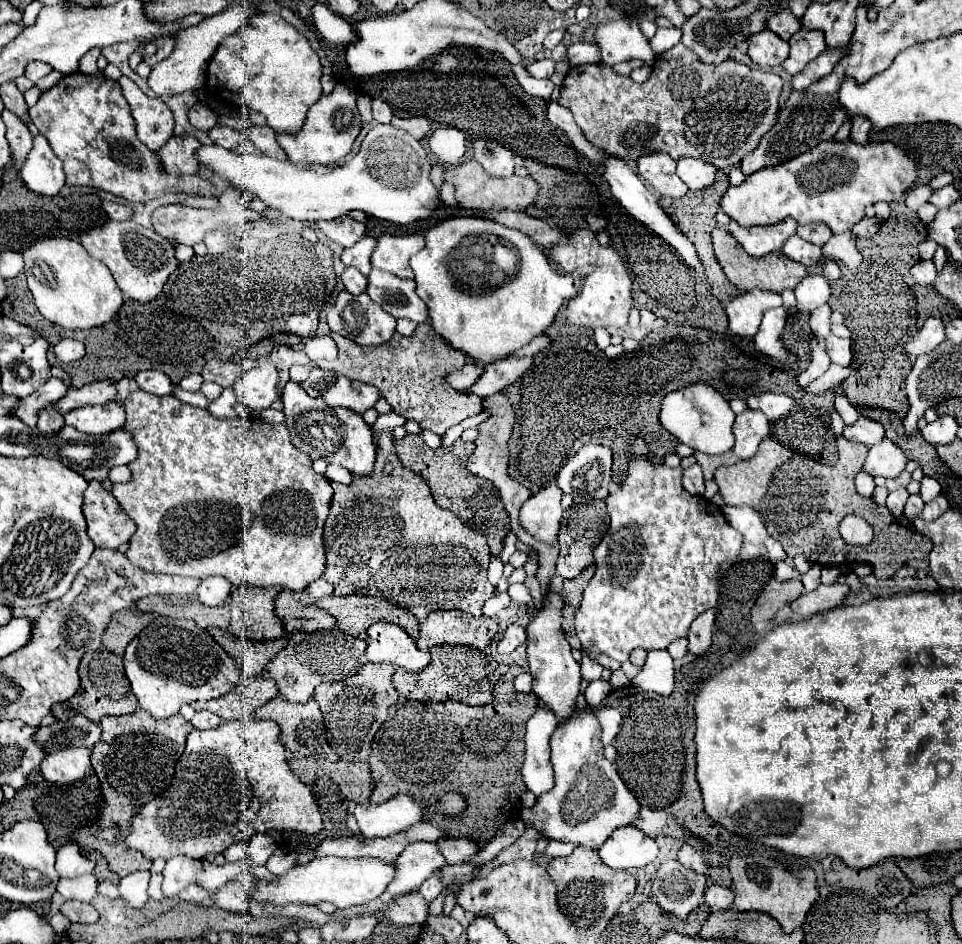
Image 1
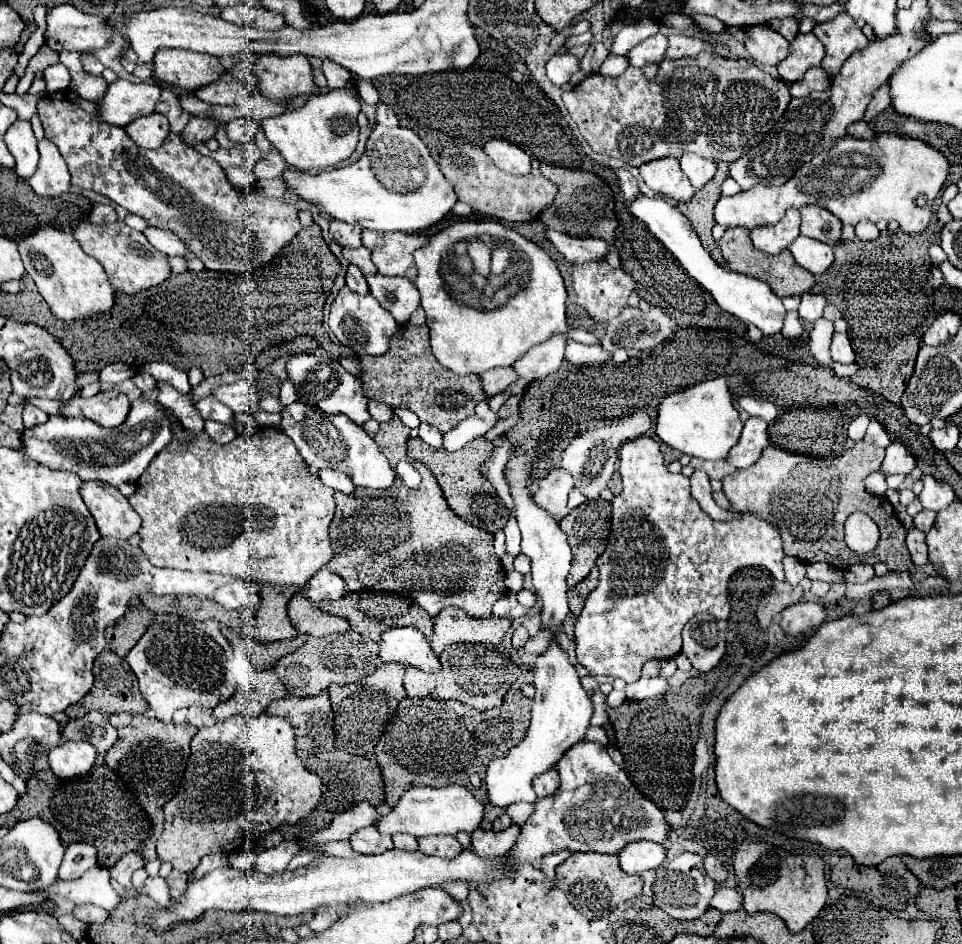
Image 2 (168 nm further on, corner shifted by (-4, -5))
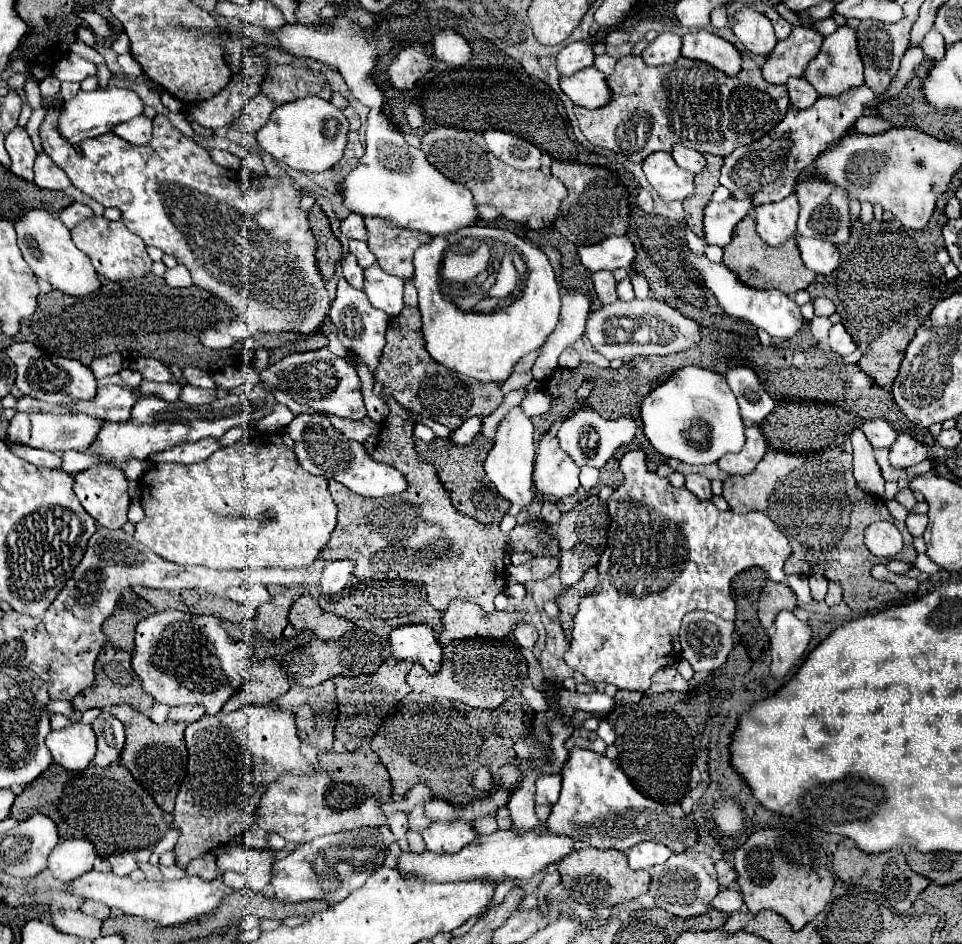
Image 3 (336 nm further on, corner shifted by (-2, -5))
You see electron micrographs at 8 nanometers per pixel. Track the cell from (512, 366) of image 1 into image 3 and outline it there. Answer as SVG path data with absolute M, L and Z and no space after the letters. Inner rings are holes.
M562 291L562 309L556 329L550 333L542 345L542 355L532 367L534 379L542 381L554 373L558 367L558 357L572 341L580 339L584 333L586 315L592 307L592 295L582 291Z

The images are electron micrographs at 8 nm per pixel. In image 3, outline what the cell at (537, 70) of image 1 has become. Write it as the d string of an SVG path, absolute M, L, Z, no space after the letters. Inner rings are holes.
M574 41L566 45L556 57L558 73L576 73L592 63L594 63L594 51L592 45L586 41Z

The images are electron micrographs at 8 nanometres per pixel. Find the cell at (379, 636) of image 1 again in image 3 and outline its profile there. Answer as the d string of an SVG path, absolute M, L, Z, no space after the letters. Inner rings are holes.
M402 625L384 637L380 645L392 657L422 663L428 673L436 673L442 665L442 649L436 631L430 625Z

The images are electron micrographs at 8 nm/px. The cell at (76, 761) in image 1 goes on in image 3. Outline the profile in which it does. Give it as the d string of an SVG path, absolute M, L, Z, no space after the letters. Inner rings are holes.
M78 721L64 729L52 731L46 737L46 747L50 749L56 763L70 771L82 771L94 759L96 735L92 725Z

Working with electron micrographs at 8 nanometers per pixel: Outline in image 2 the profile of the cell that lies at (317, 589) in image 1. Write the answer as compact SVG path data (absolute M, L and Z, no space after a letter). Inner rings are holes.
M326 567L320 569L320 573L316 573L310 581L308 581L308 591L306 591L306 597L312 601L312 603L320 603L320 601L336 601L336 599L342 599L346 593L346 587L344 587L344 581L342 577L330 573Z

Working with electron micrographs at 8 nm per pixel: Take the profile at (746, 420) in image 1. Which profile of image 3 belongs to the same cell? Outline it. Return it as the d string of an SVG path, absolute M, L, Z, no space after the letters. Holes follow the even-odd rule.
M750 427L746 429L746 445L742 447L742 451L724 455L718 461L718 467L728 475L748 475L756 469L766 451L768 445L762 431L758 427Z

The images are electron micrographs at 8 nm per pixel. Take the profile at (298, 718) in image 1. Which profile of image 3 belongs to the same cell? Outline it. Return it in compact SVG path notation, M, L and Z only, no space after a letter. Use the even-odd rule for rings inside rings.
M332 679L314 687L304 687L294 683L288 693L284 693L274 701L274 707L288 709L296 715L296 727L302 741L308 741L312 747L330 751L334 741L334 725L336 725L336 693L334 691L336 691L336 685Z

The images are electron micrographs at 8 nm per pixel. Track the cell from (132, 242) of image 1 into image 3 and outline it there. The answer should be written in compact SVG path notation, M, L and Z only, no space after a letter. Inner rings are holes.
M92 215L92 217L84 219L84 221L80 221L72 229L72 241L82 253L86 253L90 257L96 271L100 275L112 279L112 281L136 279L136 277L142 277L146 273L150 273L152 259L146 253L144 241L140 241L140 237L130 233L126 229L126 225L122 225L122 221L108 221L104 217Z

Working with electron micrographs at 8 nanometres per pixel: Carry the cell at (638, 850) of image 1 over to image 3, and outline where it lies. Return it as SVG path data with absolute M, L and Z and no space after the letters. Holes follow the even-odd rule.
M638 843L632 849L628 849L628 861L632 869L650 869L668 861L670 855L672 851L660 843Z

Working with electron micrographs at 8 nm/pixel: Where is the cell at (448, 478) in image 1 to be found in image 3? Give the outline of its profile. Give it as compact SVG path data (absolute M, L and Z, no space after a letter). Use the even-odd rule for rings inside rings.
M476 435L466 445L454 445L452 441L442 441L442 439L436 439L434 443L416 439L418 457L424 463L432 463L436 467L436 473L438 473L442 485L446 487L454 507L462 515L470 515L482 523L500 521L504 517L504 513L510 509L510 501L504 501L504 497L500 497L500 493L496 493L496 487L492 485L492 481L488 481L484 467L482 467L484 455L488 455L490 447L492 447L492 441L484 435Z

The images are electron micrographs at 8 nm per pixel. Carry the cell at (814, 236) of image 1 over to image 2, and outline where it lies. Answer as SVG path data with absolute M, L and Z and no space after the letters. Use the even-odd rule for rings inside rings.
M808 205L802 207L800 213L802 213L802 225L800 225L802 235L828 245L836 245L840 241L842 223L830 211L816 205Z

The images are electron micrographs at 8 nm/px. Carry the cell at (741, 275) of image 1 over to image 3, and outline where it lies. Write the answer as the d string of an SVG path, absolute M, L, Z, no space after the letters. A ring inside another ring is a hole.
M750 215L734 227L732 241L728 247L724 247L724 263L732 269L732 273L736 273L736 277L744 285L752 289L780 289L786 295L806 289L816 279L816 273L812 273L800 261L800 249L796 249L796 239L790 239L778 247L764 243L756 233L756 223Z

